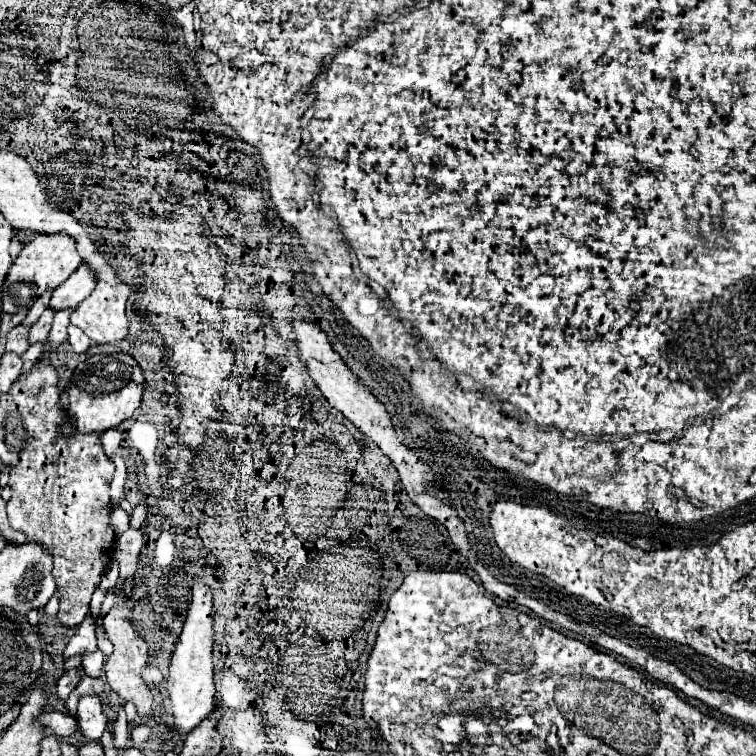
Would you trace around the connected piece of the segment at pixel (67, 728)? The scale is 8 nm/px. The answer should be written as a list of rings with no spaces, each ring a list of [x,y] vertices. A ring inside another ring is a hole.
[[[62,711],[44,713],[38,719],[40,719],[40,725],[48,727],[58,739],[66,739],[66,737],[70,737],[70,735],[74,735],[78,731],[76,719],[70,717],[68,713],[62,713]]]

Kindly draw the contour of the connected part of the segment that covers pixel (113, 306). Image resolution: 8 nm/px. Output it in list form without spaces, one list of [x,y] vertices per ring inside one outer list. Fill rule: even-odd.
[[[100,273],[96,275],[96,287],[94,291],[78,305],[72,309],[72,325],[80,327],[94,343],[118,343],[128,335],[128,319],[126,319],[126,301],[130,297],[130,287],[122,283],[120,279],[104,277],[100,279]],[[102,281],[102,283],[100,283]]]

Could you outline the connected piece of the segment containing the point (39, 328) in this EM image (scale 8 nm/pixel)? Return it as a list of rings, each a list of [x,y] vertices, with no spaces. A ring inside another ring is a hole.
[[[46,309],[42,313],[42,317],[30,327],[30,337],[28,337],[30,343],[42,343],[42,341],[46,341],[50,325],[52,325],[52,317],[54,317],[54,313],[50,309]]]

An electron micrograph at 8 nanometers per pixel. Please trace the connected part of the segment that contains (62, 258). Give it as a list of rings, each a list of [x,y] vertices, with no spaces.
[[[54,233],[54,235],[38,235],[28,245],[22,247],[20,255],[12,263],[8,277],[2,287],[2,313],[20,313],[24,309],[30,309],[32,303],[44,293],[56,289],[60,283],[64,283],[78,267],[82,259],[76,253],[74,241],[66,233]]]

